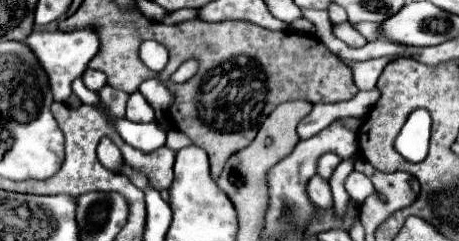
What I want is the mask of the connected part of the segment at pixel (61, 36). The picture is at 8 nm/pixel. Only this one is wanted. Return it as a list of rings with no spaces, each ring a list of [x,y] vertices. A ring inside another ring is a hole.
[[[92,27],[86,29],[74,29],[74,31],[34,31],[28,39],[26,45],[30,45],[30,49],[34,49],[38,61],[52,61],[46,63],[46,73],[50,77],[50,85],[52,85],[52,93],[56,101],[66,101],[70,97],[70,83],[76,77],[82,77],[90,59],[98,53],[100,49],[100,41],[98,35],[94,33]]]

